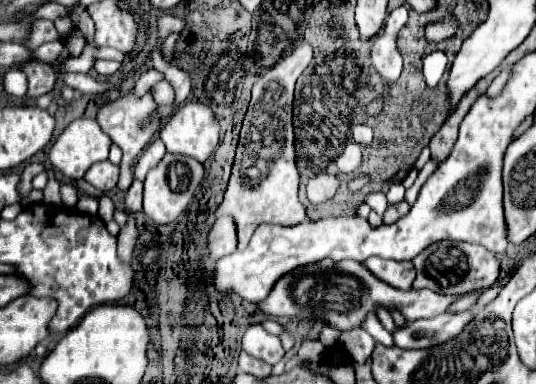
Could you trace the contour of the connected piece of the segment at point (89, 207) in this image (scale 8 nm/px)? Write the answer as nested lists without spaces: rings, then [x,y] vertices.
[[[82,196],[77,205],[77,209],[87,215],[95,216],[97,215],[99,202],[96,198],[89,197],[89,196]]]

